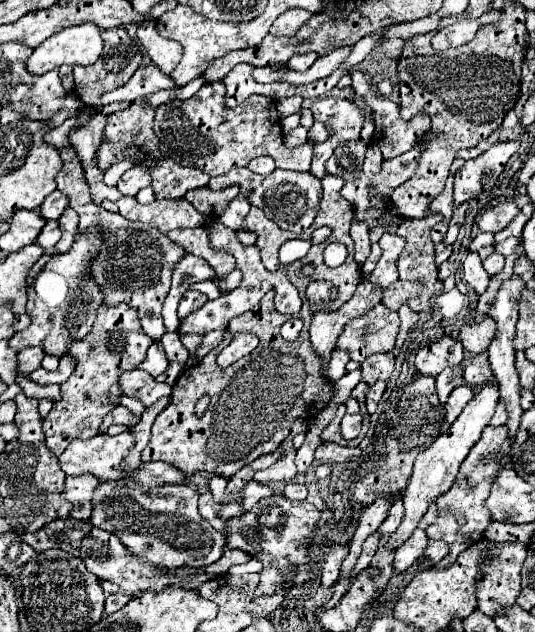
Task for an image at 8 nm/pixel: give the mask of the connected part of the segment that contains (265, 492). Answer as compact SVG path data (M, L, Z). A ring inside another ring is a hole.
M249 482L243 490L241 490L241 504L245 510L251 510L261 498L265 496L271 496L275 494L271 488L263 486L263 484L257 484L257 482Z

